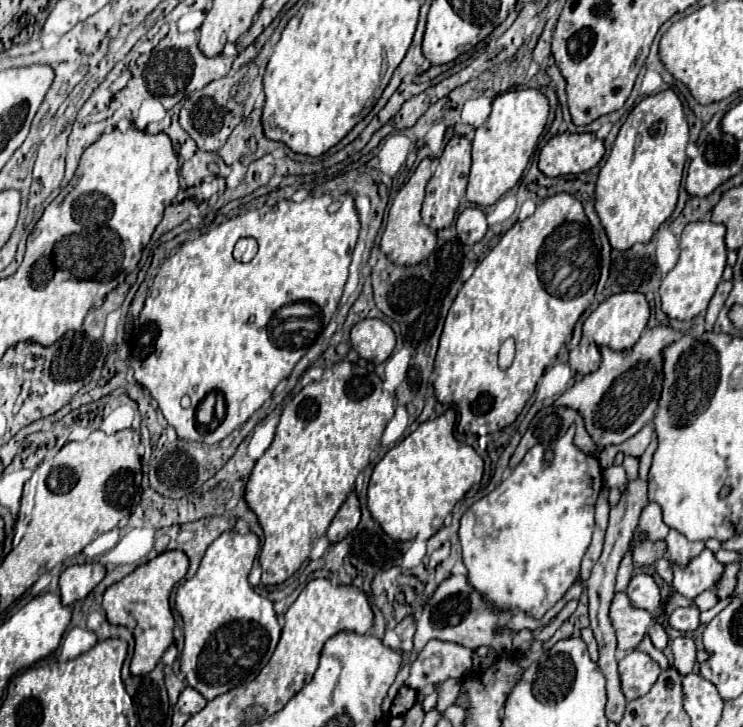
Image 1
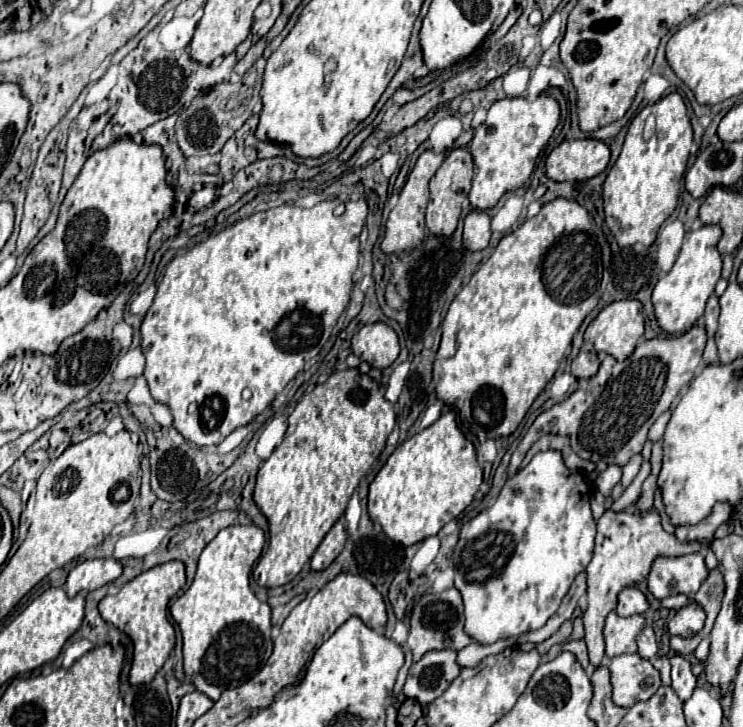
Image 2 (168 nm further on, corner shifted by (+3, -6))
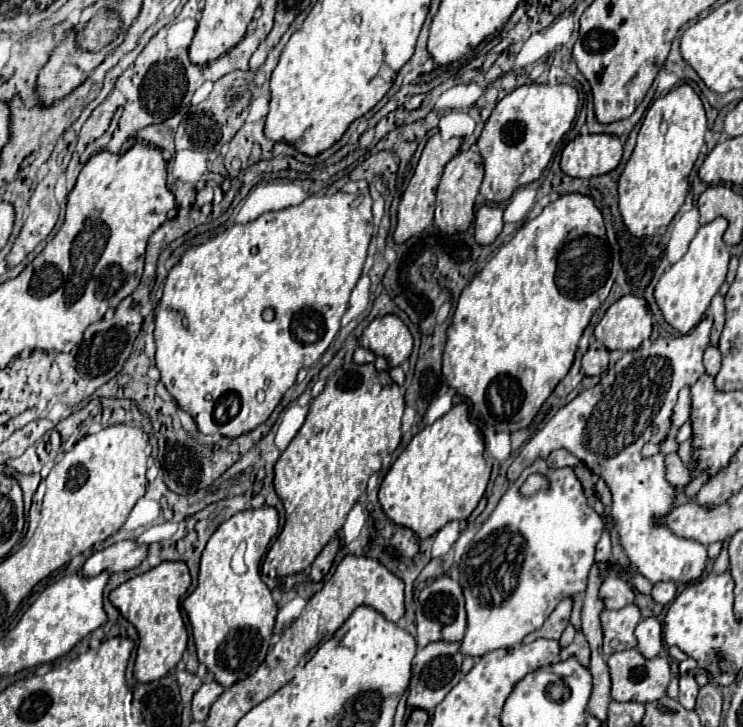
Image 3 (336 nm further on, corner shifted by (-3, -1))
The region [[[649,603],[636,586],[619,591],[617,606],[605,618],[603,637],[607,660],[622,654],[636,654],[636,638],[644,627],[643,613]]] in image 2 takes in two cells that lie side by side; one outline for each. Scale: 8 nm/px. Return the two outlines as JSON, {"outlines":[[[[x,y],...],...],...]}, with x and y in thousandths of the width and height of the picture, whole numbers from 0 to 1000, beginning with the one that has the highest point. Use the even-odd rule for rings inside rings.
{"outlines":[[[[856,806],[837,809],[833,813],[828,845],[837,849],[852,847],[852,845],[865,845],[873,838],[873,829],[865,814]]],[[[820,842],[814,850],[812,876],[817,908],[837,900],[856,900],[856,878],[867,862],[868,851],[863,845],[837,849]]]]}

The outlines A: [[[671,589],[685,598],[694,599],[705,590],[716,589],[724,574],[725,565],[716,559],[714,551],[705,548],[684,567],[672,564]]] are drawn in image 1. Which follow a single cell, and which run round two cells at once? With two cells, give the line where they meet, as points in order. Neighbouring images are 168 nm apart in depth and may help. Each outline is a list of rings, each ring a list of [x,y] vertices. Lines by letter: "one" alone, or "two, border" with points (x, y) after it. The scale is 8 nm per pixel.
A: one

